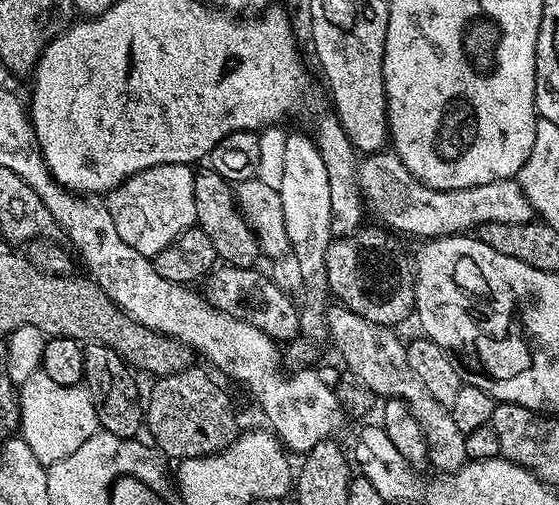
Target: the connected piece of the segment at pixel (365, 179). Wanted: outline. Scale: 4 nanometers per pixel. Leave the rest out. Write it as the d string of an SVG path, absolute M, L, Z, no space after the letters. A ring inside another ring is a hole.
M392 150L370 152L357 165L357 185L361 188L361 195L370 213L378 216L380 223L386 229L394 228L397 232L406 232L417 238L436 238L439 236L455 236L476 230L487 222L515 222L527 224L534 219L535 213L527 194L523 194L521 185L516 179L492 180L479 186L460 188L459 190L435 190L413 177L411 172L403 166L397 153Z

